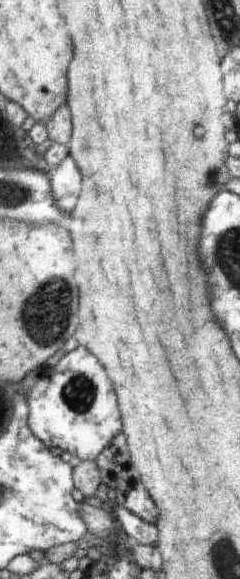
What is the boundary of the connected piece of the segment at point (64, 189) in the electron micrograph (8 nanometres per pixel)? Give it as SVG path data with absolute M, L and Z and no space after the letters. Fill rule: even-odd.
M68 154L58 166L49 169L49 181L56 198L56 204L62 206L64 212L70 212L78 194L80 194L80 170Z

